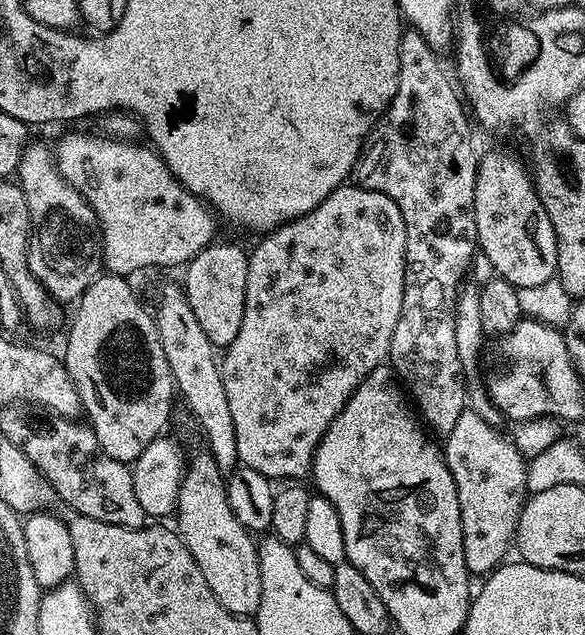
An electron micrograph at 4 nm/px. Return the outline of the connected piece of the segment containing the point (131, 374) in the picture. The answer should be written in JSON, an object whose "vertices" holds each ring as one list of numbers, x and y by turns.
{"vertices":[[101,274,80,296,75,305,68,341,64,344,62,359,70,378,80,395,83,415,92,433,98,438,100,452,126,465,131,465,165,431,168,414,174,400,172,371,162,350,160,335,153,313,144,309,129,281,122,276]]}

